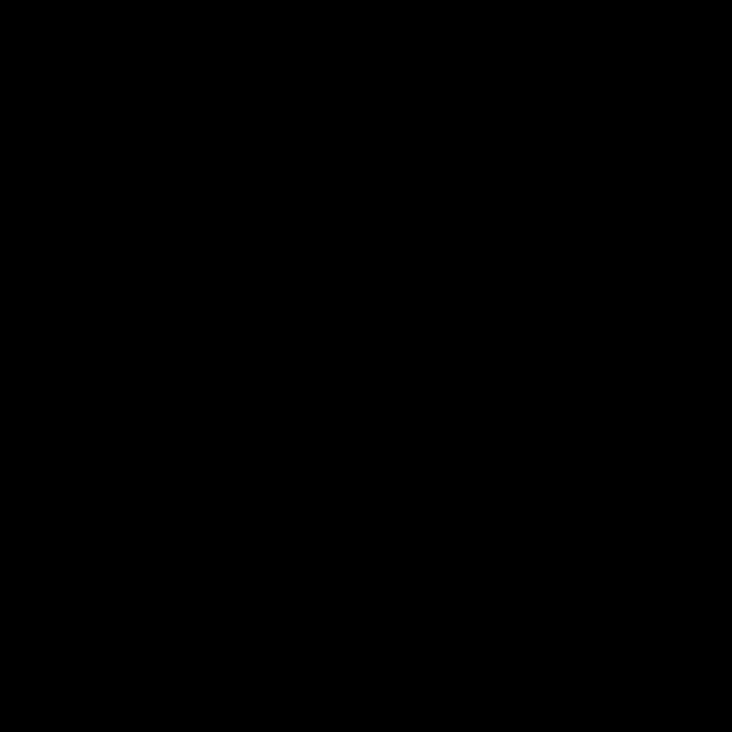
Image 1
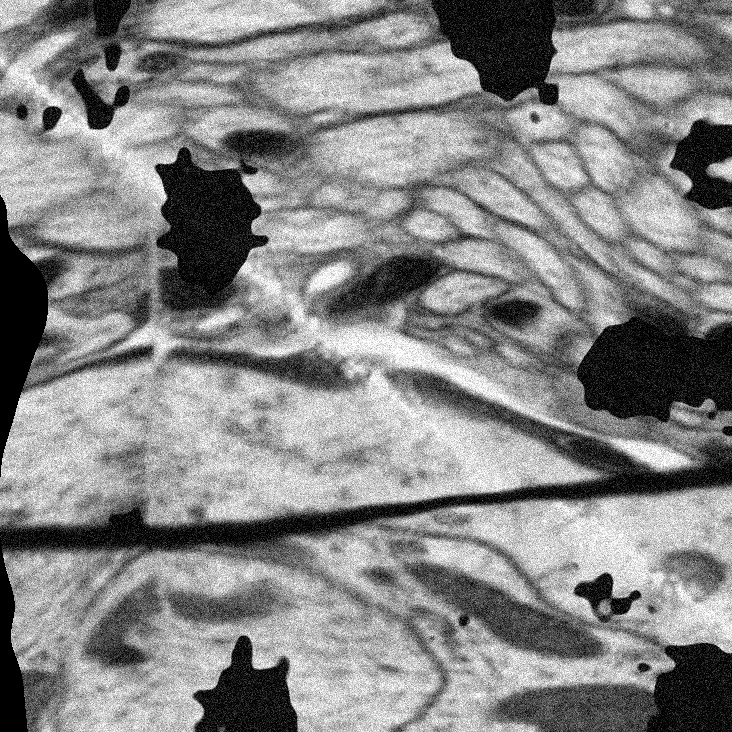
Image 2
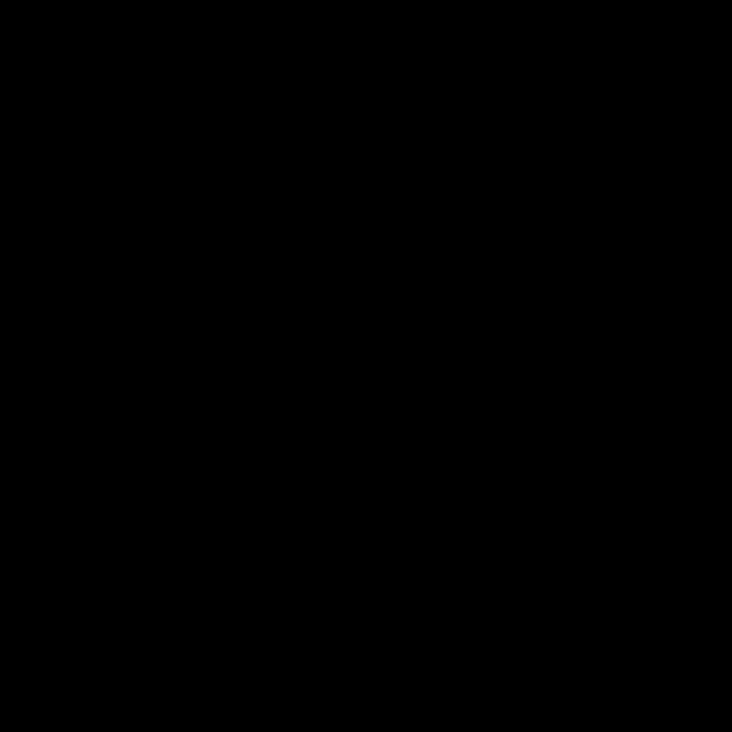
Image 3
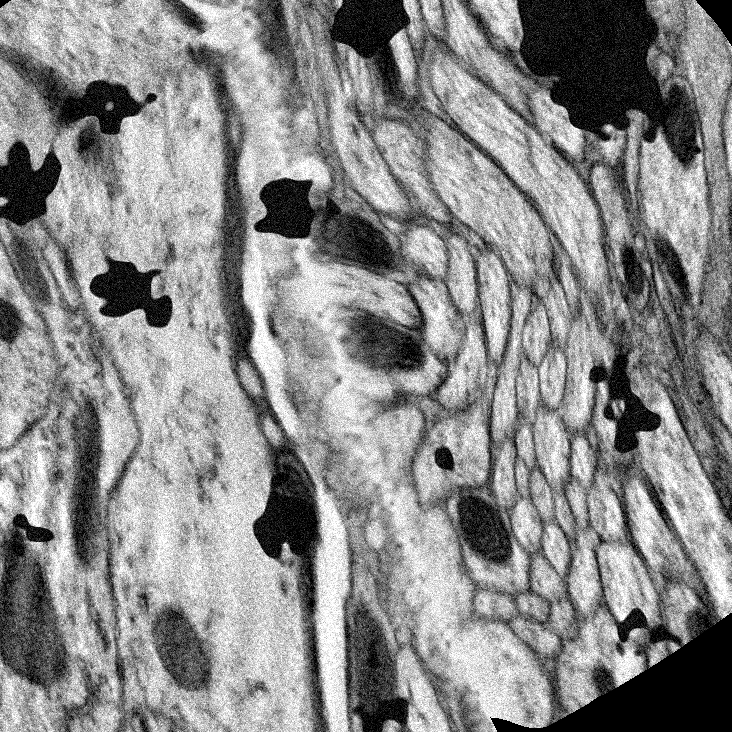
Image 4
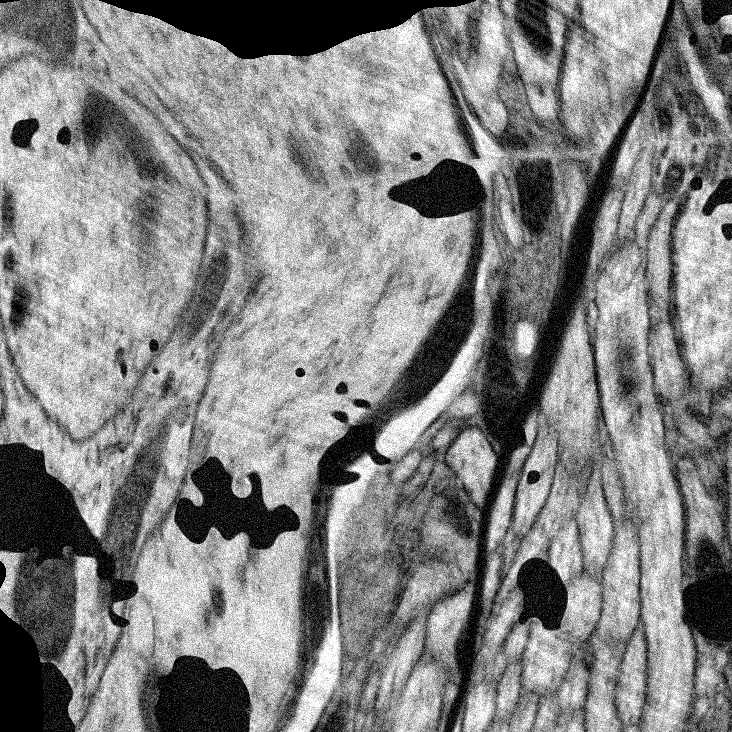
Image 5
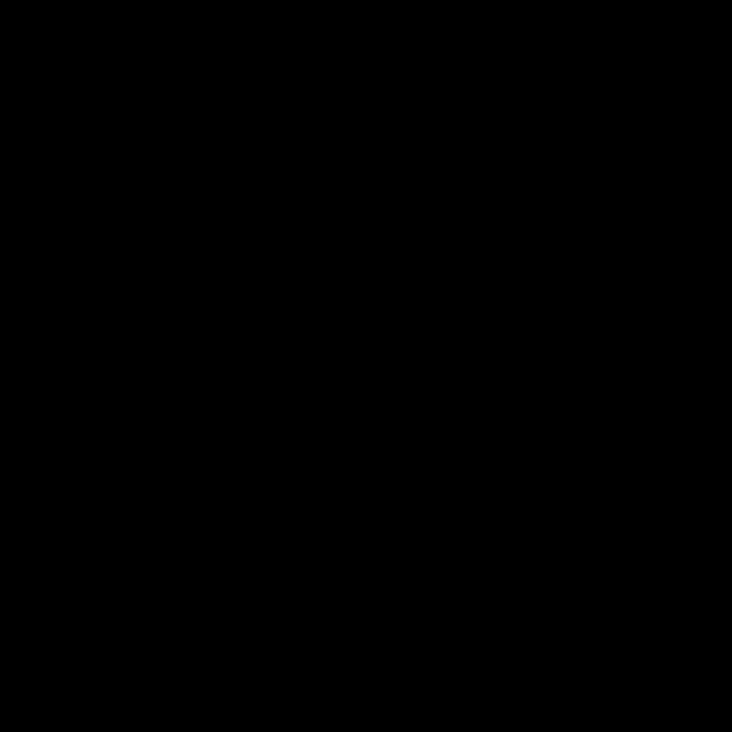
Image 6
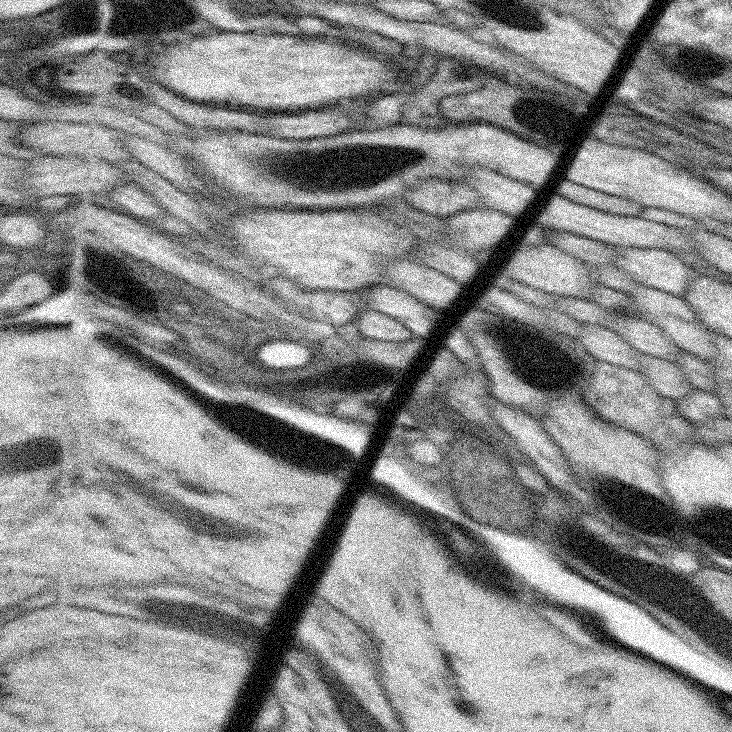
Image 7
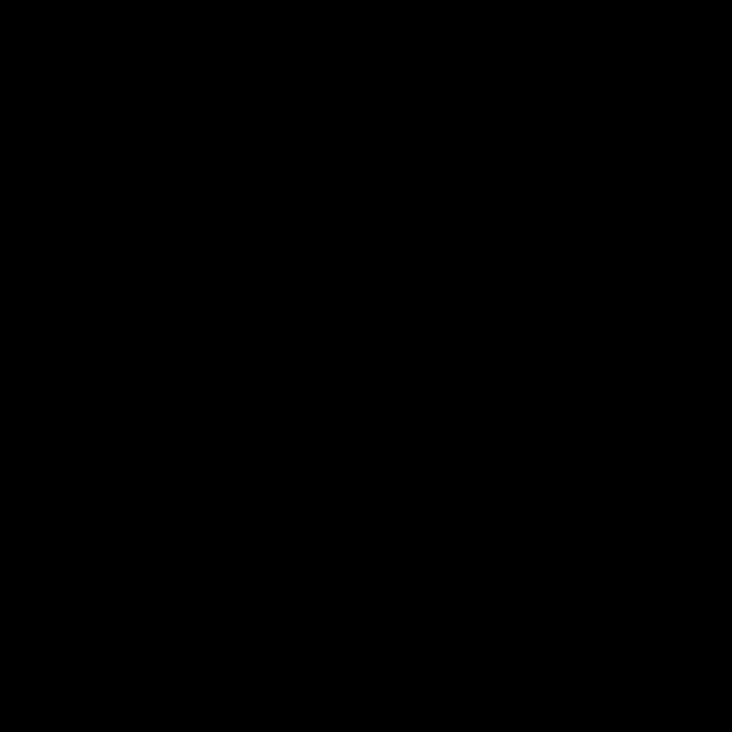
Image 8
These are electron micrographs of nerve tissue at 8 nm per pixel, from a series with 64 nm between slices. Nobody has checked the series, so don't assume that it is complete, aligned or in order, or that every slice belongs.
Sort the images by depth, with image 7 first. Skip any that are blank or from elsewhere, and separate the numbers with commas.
7, 5, 2, 4

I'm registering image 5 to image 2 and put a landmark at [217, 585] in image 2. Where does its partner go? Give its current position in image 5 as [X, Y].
[170, 244]

